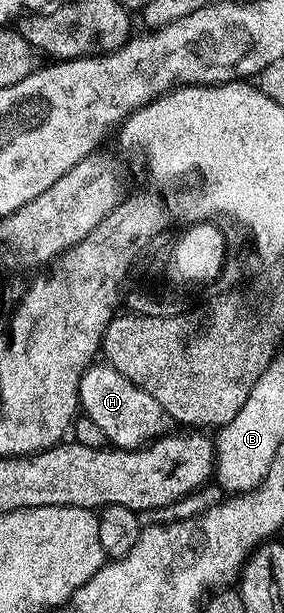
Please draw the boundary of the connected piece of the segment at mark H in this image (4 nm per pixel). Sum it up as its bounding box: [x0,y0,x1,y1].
[78,365,172,451]

